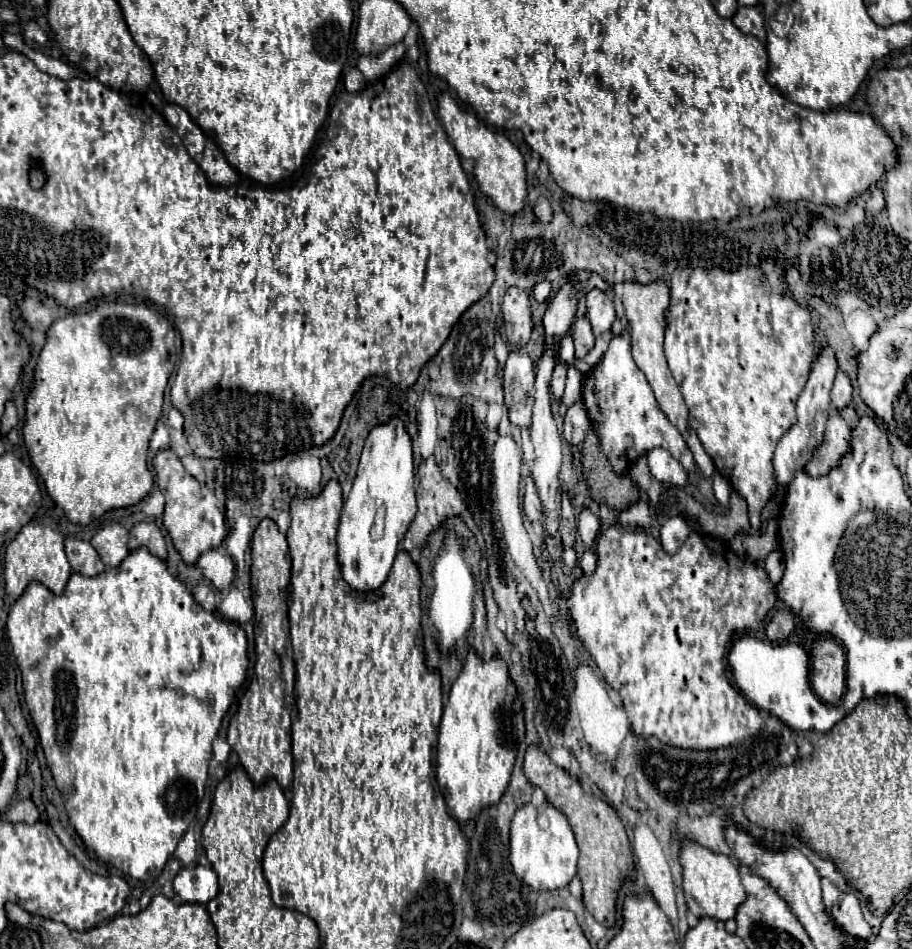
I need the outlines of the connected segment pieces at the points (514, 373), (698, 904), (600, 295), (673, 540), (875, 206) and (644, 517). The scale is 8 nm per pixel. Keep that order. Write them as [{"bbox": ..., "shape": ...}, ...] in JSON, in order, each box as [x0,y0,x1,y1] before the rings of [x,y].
[{"bbox":[504,351,534,427],"shape":[[[512,351],[504,367],[504,401],[512,425],[528,427],[532,415],[534,367],[524,351]]]},{"bbox":[680,841,746,921],"shape":[[[682,841],[682,853],[680,861],[684,867],[684,895],[688,901],[688,909],[692,915],[700,917],[716,917],[718,921],[728,921],[736,919],[736,909],[744,903],[746,891],[740,883],[740,873],[738,869],[730,863],[726,855],[712,853],[710,849],[692,843],[692,841]]]},{"bbox":[586,289,614,337],"shape":[[[592,289],[586,295],[586,317],[592,323],[594,337],[598,337],[600,333],[604,333],[604,331],[608,331],[612,327],[614,305],[610,303],[610,297],[604,291]]]},{"bbox":[660,517,692,553],"shape":[[[672,517],[662,525],[660,531],[660,543],[664,547],[666,553],[676,553],[676,549],[680,549],[680,545],[688,539],[688,535],[692,533],[690,525],[686,523],[684,517]]]},{"bbox":[868,187,884,213],"shape":[[[874,187],[870,189],[870,199],[868,199],[868,213],[878,213],[884,209],[884,197],[882,197],[882,189]]]},{"bbox":[620,497,652,529],"shape":[[[641,497],[636,505],[626,509],[620,513],[620,523],[622,525],[630,525],[630,527],[642,527],[648,529],[652,521],[652,513],[650,513],[650,505],[648,501]]]}]

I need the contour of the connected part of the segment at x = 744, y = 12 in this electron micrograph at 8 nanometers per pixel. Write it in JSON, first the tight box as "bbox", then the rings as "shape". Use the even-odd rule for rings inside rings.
{"bbox":[732,7,766,43],"shape":[[[740,7],[738,13],[732,17],[732,21],[740,31],[750,33],[758,37],[762,43],[766,43],[766,21],[758,7]]]}

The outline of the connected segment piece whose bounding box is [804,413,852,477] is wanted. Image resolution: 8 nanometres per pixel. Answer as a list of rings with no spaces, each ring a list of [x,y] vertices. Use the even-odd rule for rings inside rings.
[[[832,413],[826,423],[822,447],[814,453],[810,463],[804,467],[808,475],[824,477],[828,469],[834,469],[836,465],[840,465],[840,457],[846,457],[848,453],[852,453],[852,445],[848,445],[848,437],[852,437],[850,427],[846,425],[840,413]]]

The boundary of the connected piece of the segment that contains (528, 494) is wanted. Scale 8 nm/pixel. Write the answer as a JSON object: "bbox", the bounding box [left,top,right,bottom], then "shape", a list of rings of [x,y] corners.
{"bbox":[522,477,542,523],"shape":[[[526,477],[526,481],[524,481],[522,509],[524,509],[524,515],[528,517],[530,523],[540,523],[542,521],[542,505],[540,505],[540,499],[538,499],[532,477]]]}

